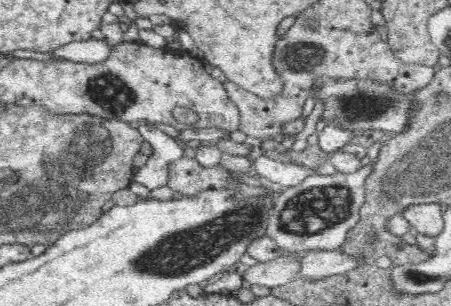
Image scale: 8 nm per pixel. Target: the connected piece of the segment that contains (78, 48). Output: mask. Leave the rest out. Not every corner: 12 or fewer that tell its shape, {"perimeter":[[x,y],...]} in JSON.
{"perimeter":[[98,39],[68,42],[53,57],[101,64],[113,46]]}

